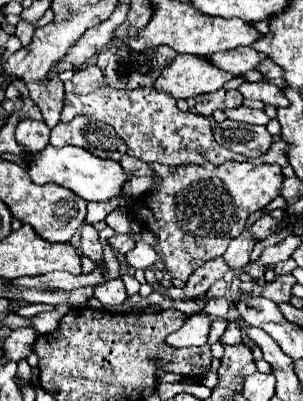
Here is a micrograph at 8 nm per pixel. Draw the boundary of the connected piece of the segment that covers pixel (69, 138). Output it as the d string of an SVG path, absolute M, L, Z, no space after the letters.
M77 116L69 124L59 122L57 128L51 130L51 140L55 148L63 148L67 144L81 146L95 154L97 158L115 160L119 162L125 156L125 142L117 138L115 130L111 126L105 126L103 122L93 122L91 118Z

